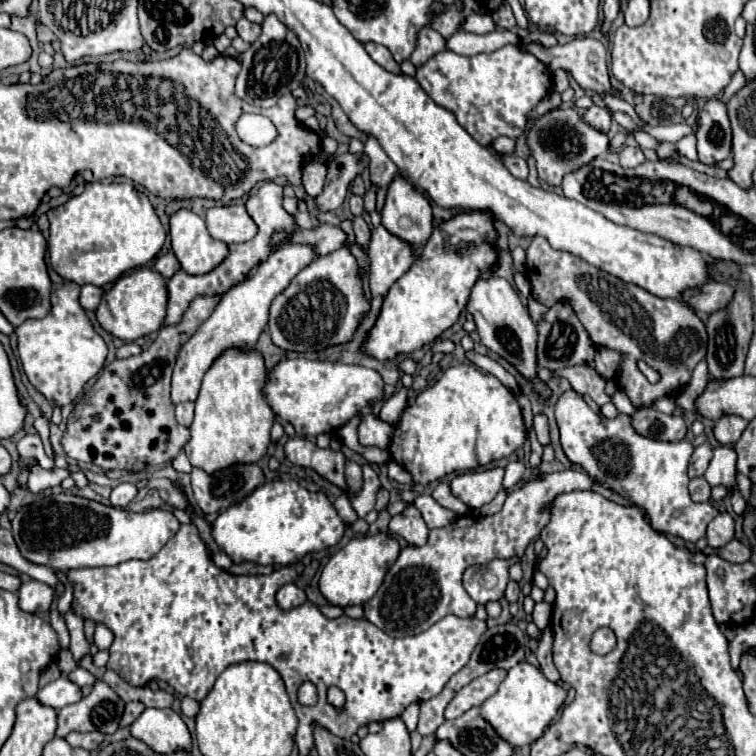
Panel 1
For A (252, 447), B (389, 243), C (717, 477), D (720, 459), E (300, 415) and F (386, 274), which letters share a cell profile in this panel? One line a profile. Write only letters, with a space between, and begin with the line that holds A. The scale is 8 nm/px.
A
B F
C D
E

